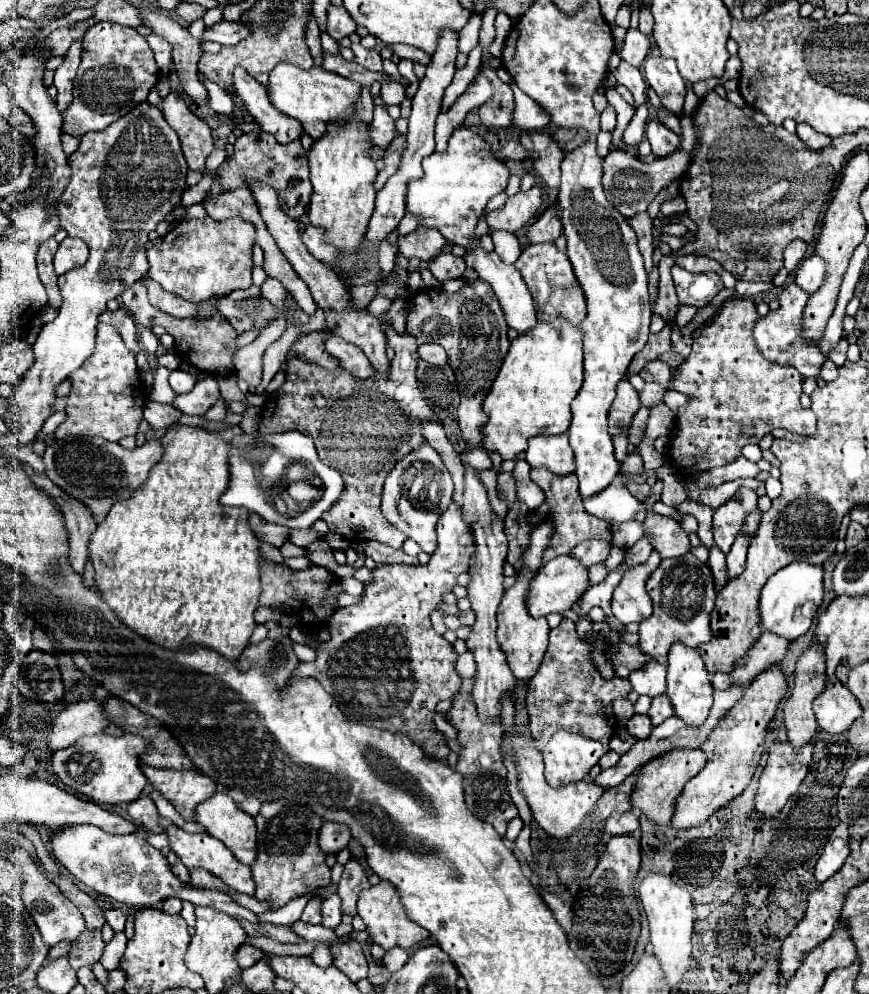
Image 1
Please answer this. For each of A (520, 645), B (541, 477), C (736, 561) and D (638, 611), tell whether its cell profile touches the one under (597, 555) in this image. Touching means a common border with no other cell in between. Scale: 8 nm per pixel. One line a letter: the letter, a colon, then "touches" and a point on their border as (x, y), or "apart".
A: apart
B: touches (589, 538)
C: apart
D: apart

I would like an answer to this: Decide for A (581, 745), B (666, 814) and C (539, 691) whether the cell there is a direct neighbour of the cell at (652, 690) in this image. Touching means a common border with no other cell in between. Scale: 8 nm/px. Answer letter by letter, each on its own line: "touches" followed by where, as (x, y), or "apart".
A: apart
B: apart
C: touches (630, 683)

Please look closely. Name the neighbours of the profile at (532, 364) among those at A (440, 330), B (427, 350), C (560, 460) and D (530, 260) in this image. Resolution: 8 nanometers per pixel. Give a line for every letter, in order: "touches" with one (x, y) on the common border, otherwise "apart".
A: touches (487, 395)
B: apart
C: touches (540, 434)
D: touches (567, 320)

